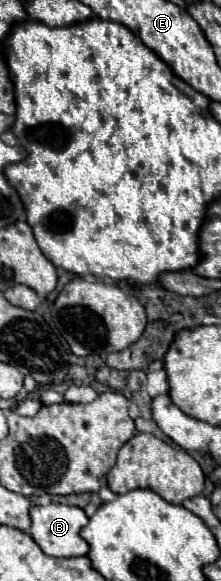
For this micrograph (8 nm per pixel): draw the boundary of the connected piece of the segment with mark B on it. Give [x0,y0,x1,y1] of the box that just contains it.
[31,504,89,556]

